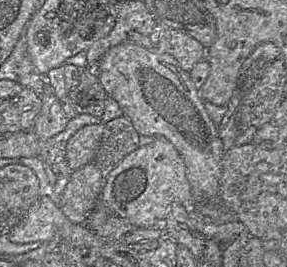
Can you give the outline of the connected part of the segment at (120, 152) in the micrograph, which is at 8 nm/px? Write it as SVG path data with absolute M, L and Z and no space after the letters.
M125 116L115 118L104 125L100 144L92 162L104 181L126 155L139 148L139 137L131 121Z

